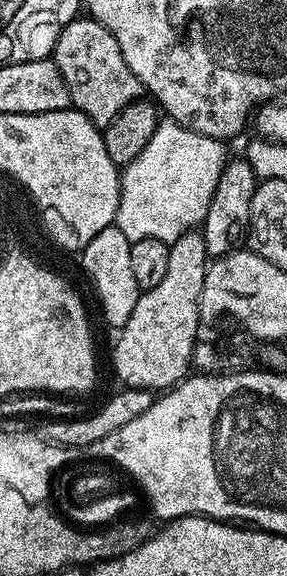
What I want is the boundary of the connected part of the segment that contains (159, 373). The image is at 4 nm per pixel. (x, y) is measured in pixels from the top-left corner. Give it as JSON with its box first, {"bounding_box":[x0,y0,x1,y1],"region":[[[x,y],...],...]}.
{"bounding_box":[113,229,211,392],"region":[[[191,229],[179,240],[169,243],[167,256],[167,272],[156,288],[142,290],[137,295],[135,312],[131,312],[131,320],[120,327],[117,343],[113,346],[113,370],[121,381],[122,387],[131,390],[152,390],[164,392],[177,385],[190,373],[189,362],[194,361],[199,335],[197,329],[203,325],[201,317],[201,293],[205,270],[211,259],[207,252],[207,244],[203,244],[200,229]]]}

